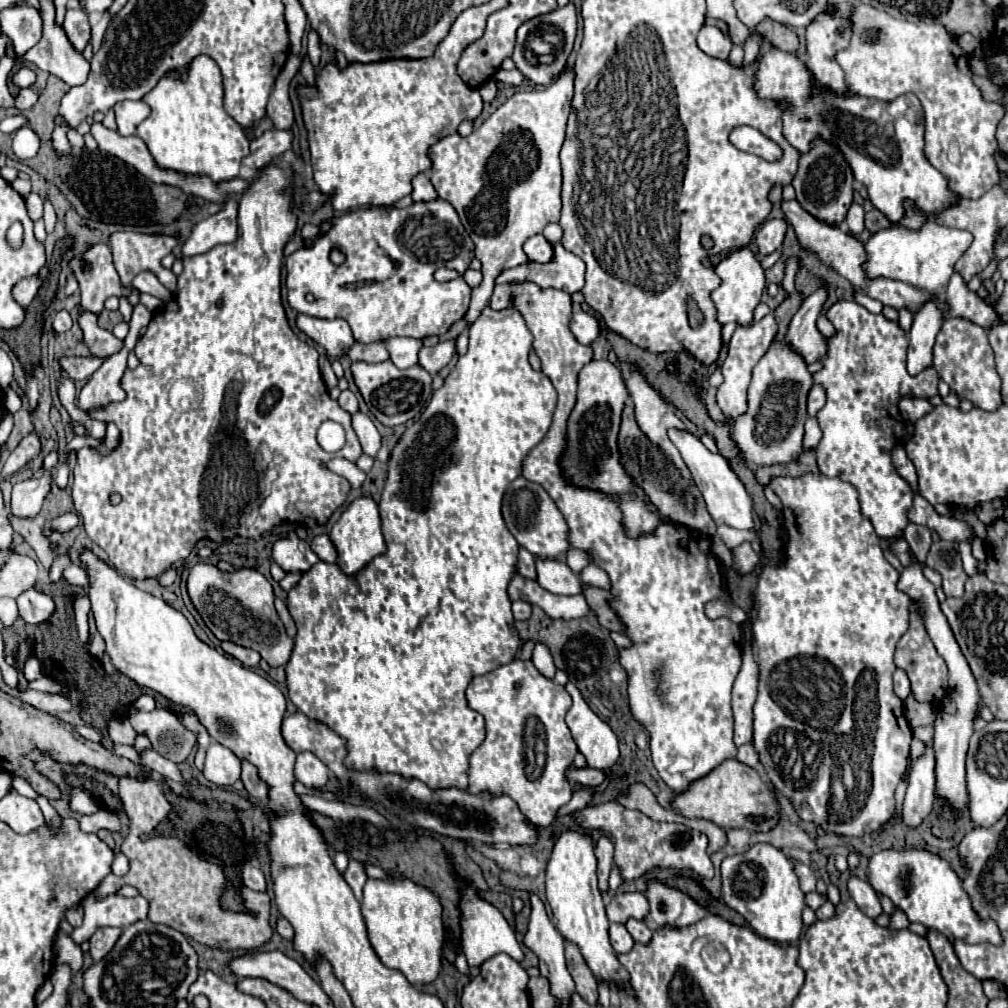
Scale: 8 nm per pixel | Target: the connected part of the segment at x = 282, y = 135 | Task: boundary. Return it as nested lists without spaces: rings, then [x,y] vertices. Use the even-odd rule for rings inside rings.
[[[268,130],[260,138],[252,140],[250,154],[242,160],[244,166],[250,166],[252,170],[260,170],[270,164],[274,156],[284,154],[292,144],[292,132],[290,130]]]

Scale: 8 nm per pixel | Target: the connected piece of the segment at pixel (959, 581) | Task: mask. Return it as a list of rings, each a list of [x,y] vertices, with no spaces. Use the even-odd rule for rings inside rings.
[[[938,540],[932,544],[926,564],[942,574],[942,588],[946,596],[962,596],[964,582],[968,574],[962,570],[962,560],[958,558],[958,548],[954,542]]]

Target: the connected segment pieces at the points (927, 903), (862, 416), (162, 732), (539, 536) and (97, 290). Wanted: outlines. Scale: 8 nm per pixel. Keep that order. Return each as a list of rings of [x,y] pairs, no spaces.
[[[882,850],[870,858],[870,884],[874,890],[886,894],[894,906],[906,912],[910,922],[920,922],[926,928],[934,928],[942,932],[948,940],[964,940],[970,944],[990,942],[1000,944],[1000,932],[998,926],[988,920],[980,922],[974,914],[970,900],[966,898],[966,892],[962,890],[960,878],[956,872],[948,866],[946,860],[938,858],[932,852],[926,850]]]
[[[844,298],[828,308],[826,318],[836,326],[836,334],[826,338],[828,350],[818,358],[822,370],[812,374],[814,384],[826,390],[826,404],[816,414],[824,432],[816,448],[818,468],[822,474],[838,476],[858,488],[862,514],[874,524],[876,534],[890,542],[890,550],[898,560],[910,566],[914,558],[902,536],[908,526],[914,490],[892,464],[892,450],[908,438],[898,402],[906,396],[930,400],[938,394],[940,376],[932,366],[916,376],[906,370],[908,332],[902,330],[898,320],[872,314],[864,306]]]
[[[156,708],[154,712],[136,712],[130,718],[132,728],[148,736],[152,748],[176,764],[184,762],[198,742],[196,732],[184,728],[180,718],[168,710]]]
[[[518,476],[506,488],[504,502],[502,502],[502,516],[508,530],[518,540],[518,544],[524,546],[528,552],[532,552],[534,556],[558,558],[564,550],[570,548],[566,542],[568,526],[562,512],[558,510],[558,506],[554,504],[554,500],[548,496],[548,492],[542,486],[526,480],[524,476]]]
[[[90,244],[80,252],[80,258],[68,262],[72,274],[80,284],[82,306],[96,314],[104,308],[104,300],[110,296],[132,292],[132,286],[124,286],[112,264],[112,254],[106,244]]]

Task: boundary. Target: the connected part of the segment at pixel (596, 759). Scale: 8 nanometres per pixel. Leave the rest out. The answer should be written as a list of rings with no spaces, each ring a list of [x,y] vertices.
[[[572,682],[566,684],[566,690],[572,696],[572,706],[566,714],[566,724],[572,732],[578,750],[584,754],[590,768],[610,768],[620,756],[616,734],[590,710],[580,690]]]

